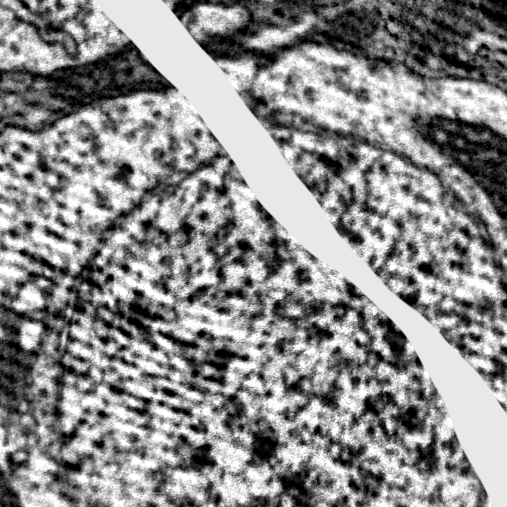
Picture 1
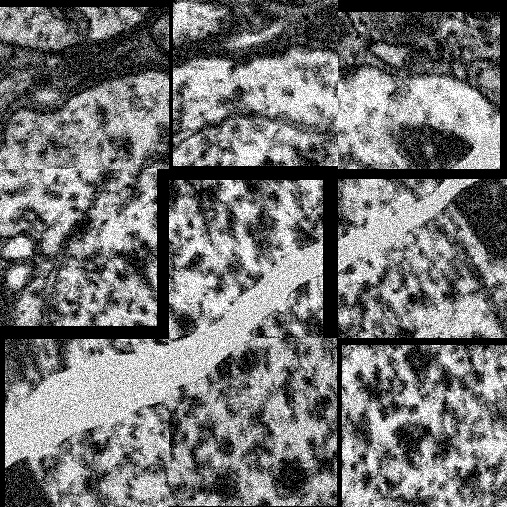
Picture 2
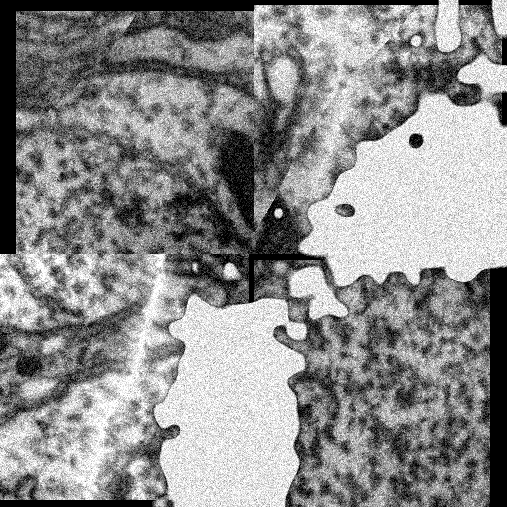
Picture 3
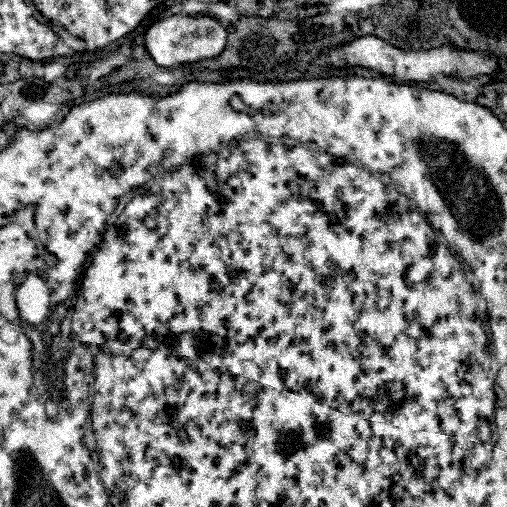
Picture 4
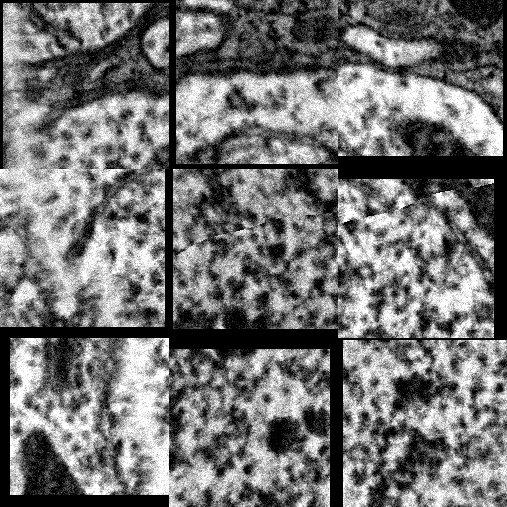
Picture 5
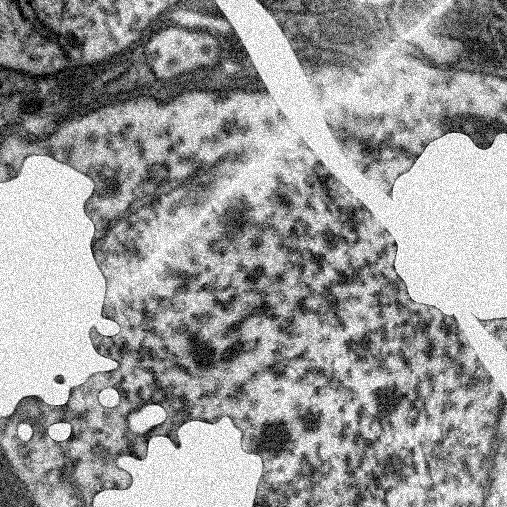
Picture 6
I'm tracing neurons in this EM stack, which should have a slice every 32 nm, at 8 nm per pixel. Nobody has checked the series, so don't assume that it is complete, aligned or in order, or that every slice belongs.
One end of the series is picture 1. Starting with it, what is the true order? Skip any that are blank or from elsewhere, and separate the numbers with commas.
1, 2, 6, 5, 4, 3

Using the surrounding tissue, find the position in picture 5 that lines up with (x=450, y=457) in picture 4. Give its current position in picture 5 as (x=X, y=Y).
(x=456, y=441)

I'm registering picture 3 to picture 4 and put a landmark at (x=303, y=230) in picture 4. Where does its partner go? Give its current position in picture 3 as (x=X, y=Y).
(x=94, y=221)

